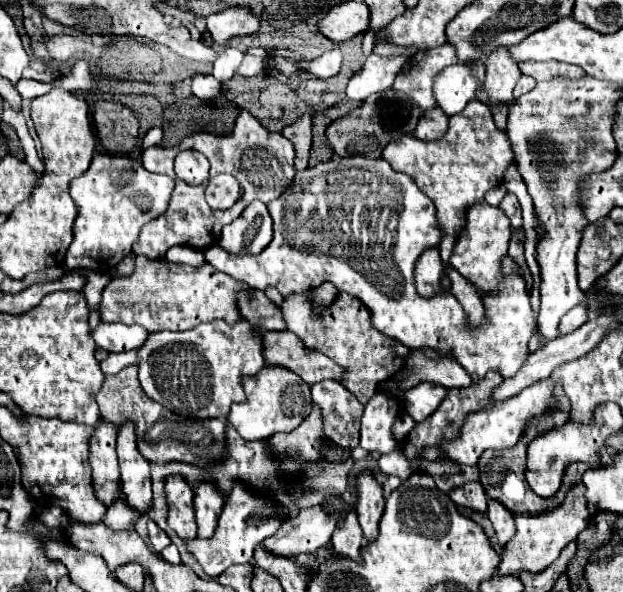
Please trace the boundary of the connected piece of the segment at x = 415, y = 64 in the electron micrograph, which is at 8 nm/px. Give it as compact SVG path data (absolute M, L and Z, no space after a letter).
M442 44L434 50L424 50L422 54L414 54L410 62L402 68L402 74L398 74L394 82L394 90L410 96L422 114L432 110L436 106L436 98L432 92L434 76L450 66L456 64L458 58L454 50L450 50L450 44Z

